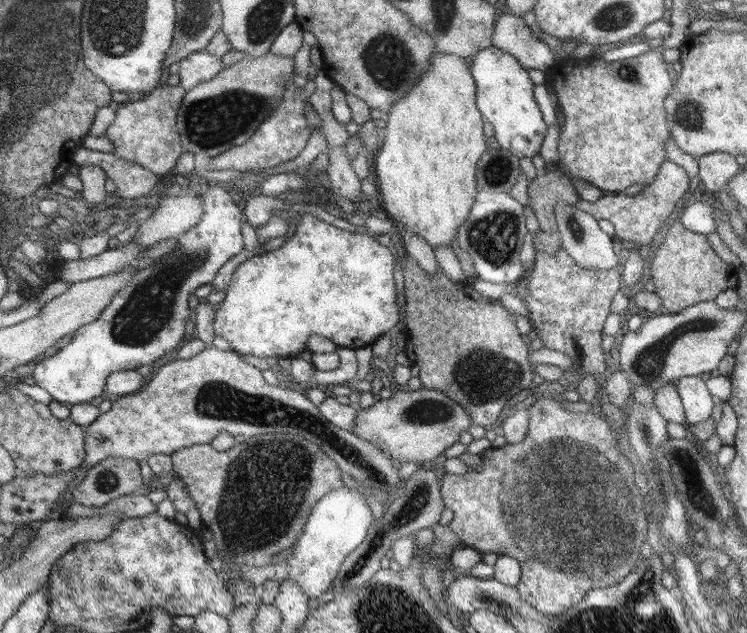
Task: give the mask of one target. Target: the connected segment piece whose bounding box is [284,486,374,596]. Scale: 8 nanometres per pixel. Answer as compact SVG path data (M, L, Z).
M343 486L332 490L329 496L324 496L323 502L315 506L315 514L310 514L301 537L291 547L291 557L284 560L288 570L286 579L296 582L303 594L307 596L323 594L345 557L363 542L367 527L374 518L360 496L359 489Z

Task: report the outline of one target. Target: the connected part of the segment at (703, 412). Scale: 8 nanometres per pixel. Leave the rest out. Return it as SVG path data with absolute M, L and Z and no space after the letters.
M701 376L683 377L674 384L683 407L684 420L690 426L706 422L713 410L711 394L707 392L704 381Z

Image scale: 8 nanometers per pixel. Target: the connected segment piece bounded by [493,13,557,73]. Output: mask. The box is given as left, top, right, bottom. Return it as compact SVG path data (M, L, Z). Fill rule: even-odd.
M508 13L496 18L493 41L494 47L511 54L523 70L547 73L555 67L557 58L545 39L531 33L521 16Z

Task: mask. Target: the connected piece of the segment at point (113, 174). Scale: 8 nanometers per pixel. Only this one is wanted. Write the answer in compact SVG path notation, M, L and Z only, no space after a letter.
M80 147L74 152L73 163L98 166L116 184L116 194L121 198L144 199L152 194L157 177L134 162L120 160L110 153Z

